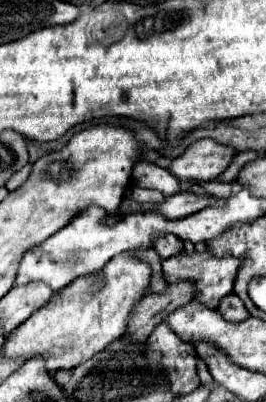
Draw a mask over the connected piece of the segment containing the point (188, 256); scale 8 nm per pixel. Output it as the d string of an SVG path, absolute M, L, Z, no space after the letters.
M205 249L203 253L195 251L195 253L177 253L169 259L163 259L163 275L167 281L179 281L179 279L195 279L197 281L197 291L195 291L195 299L201 301L201 305L209 305L211 309L217 309L217 305L221 303L221 299L225 295L233 293L233 285L235 285L235 277L239 273L243 259L241 257L233 257L233 255L223 255L217 257L213 255L209 249Z

